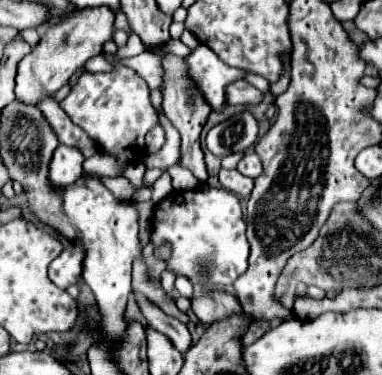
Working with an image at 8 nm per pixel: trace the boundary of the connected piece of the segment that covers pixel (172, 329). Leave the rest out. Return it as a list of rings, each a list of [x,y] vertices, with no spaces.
[[[133,292],[133,294],[135,294],[137,306],[141,308],[141,314],[143,314],[145,320],[147,320],[147,326],[153,328],[153,330],[157,330],[157,332],[161,332],[161,334],[165,334],[165,336],[173,342],[173,346],[175,346],[181,354],[185,354],[185,352],[191,348],[191,334],[189,334],[187,326],[185,326],[183,322],[179,322],[177,318],[163,314],[149,298],[145,298],[141,292]]]

